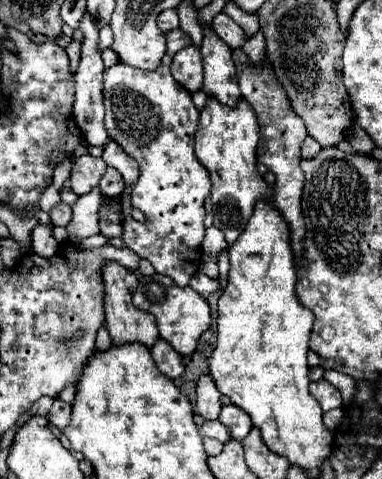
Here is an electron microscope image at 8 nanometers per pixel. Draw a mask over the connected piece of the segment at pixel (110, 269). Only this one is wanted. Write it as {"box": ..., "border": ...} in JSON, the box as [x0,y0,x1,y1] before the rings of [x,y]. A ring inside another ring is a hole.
{"box":[104,263,158,349],"border":[[[108,263],[104,267],[104,285],[106,285],[106,327],[112,339],[112,345],[126,345],[126,343],[142,343],[148,349],[158,341],[158,327],[150,313],[138,311],[132,303],[132,293],[138,287],[136,275],[122,267],[118,263]]]}

